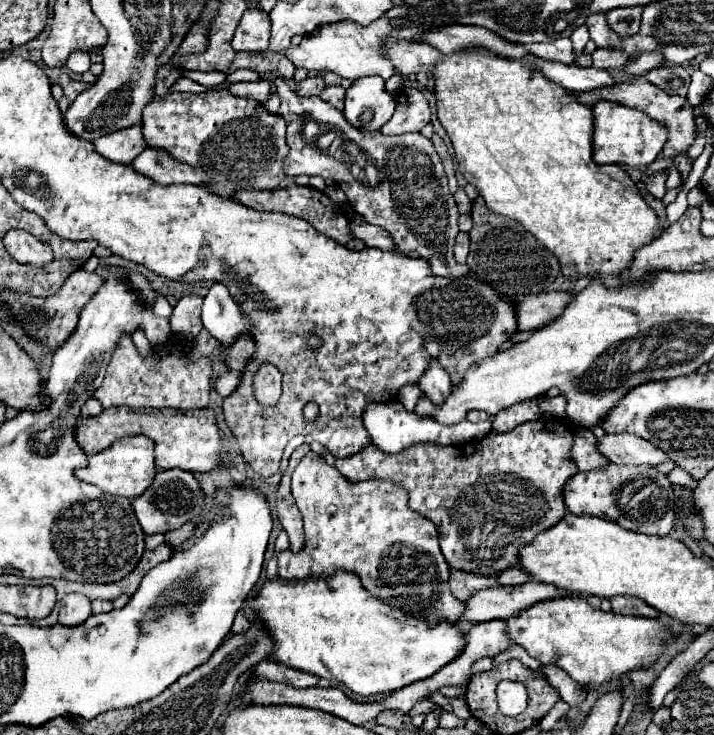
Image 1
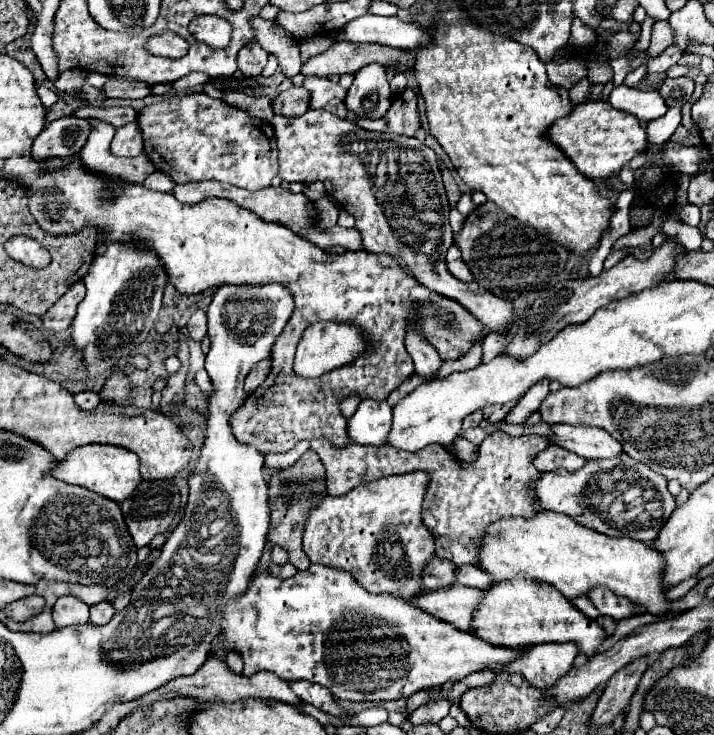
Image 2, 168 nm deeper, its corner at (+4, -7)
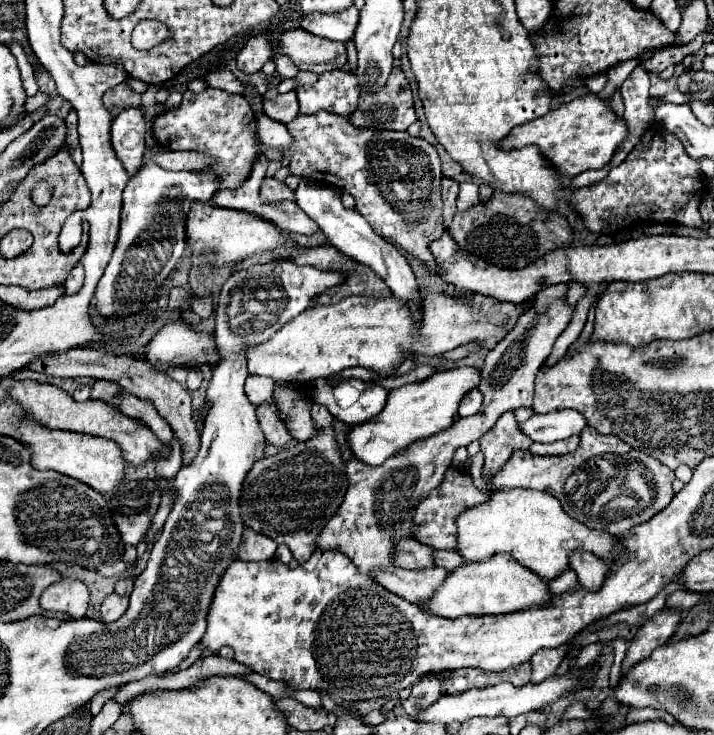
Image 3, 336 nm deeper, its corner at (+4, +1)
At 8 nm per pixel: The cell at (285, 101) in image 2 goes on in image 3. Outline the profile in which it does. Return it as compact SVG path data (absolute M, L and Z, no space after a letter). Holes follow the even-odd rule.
M295 90L287 92L287 94L279 94L273 100L265 100L263 102L263 112L281 124L287 124L289 120L293 120L299 114L299 100Z

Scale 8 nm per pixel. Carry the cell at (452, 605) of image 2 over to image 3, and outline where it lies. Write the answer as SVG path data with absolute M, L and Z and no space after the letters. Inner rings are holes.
M433 566L433 568L423 568L423 570L405 570L405 568L385 568L373 574L375 580L391 590L393 594L407 598L409 602L423 602L439 588L439 582L443 582L443 576L447 576L445 568Z

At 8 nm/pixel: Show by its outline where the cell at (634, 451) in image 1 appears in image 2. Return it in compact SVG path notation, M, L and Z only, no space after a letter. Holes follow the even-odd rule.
M553 424L551 444L559 444L585 460L599 460L599 458L623 458L625 450L609 432L601 428L583 428L571 424Z

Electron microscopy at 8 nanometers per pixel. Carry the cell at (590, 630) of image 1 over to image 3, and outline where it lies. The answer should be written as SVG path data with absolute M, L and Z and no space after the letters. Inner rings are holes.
M497 554L489 556L481 562L465 562L457 570L449 572L443 584L433 592L429 600L421 604L427 614L443 616L443 618L459 618L465 614L503 614L517 612L519 608L545 604L551 600L551 592L547 592L545 580L539 580L533 572L527 572L513 556Z

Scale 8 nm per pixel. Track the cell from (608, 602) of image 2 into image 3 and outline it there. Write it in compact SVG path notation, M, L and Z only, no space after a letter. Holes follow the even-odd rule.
M575 550L569 554L569 564L577 572L577 578L585 590L599 590L605 576L607 576L607 564L587 550Z

